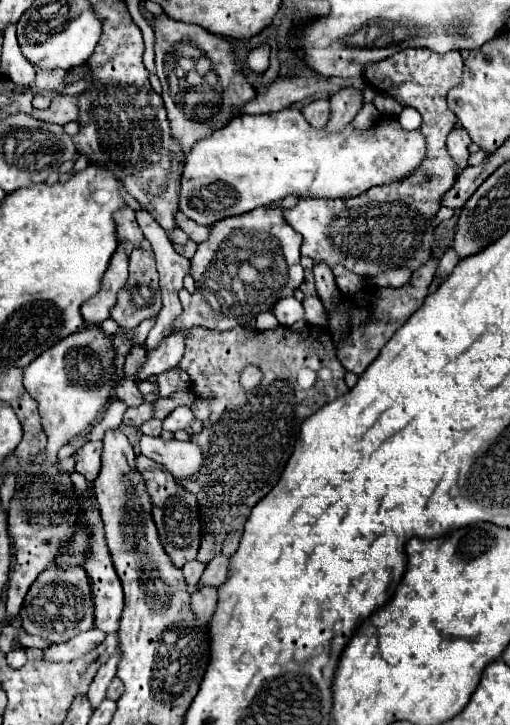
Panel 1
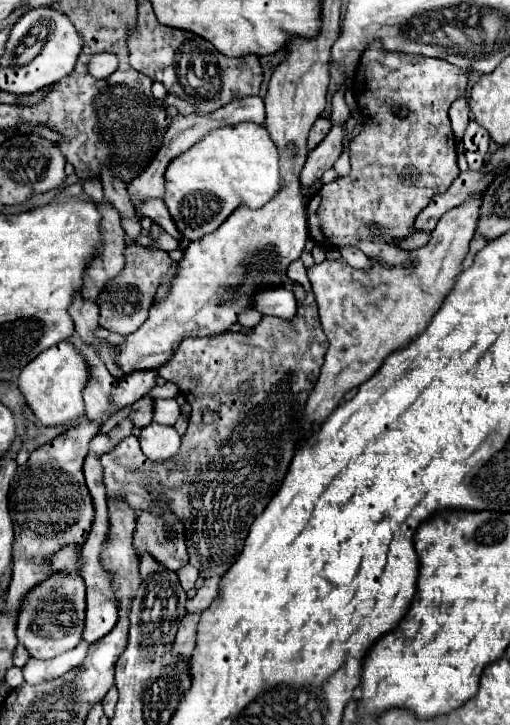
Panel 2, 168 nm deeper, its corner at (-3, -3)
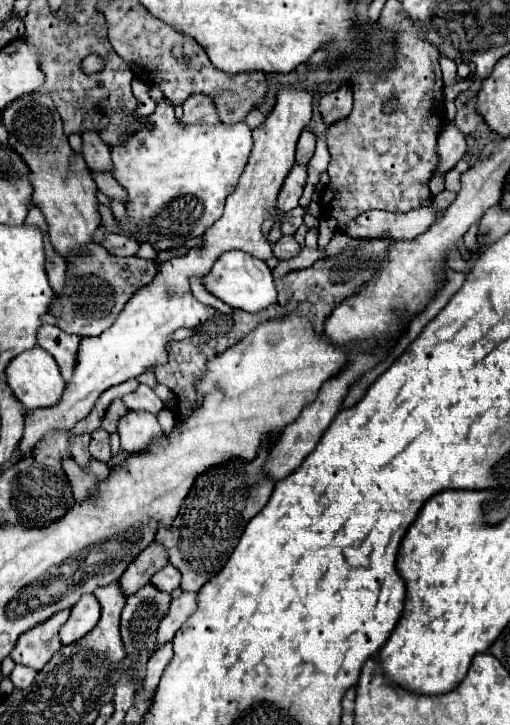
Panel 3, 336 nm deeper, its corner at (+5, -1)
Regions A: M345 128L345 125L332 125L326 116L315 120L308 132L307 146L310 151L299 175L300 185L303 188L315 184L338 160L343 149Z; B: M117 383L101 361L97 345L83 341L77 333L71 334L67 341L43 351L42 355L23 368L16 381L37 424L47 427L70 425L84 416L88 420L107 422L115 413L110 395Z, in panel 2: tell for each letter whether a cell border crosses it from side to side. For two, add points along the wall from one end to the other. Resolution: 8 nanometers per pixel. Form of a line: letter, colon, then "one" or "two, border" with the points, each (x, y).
A: two, border (332, 125), (322, 140), (310, 151)
B: two, border (65, 341), (68, 341), (80, 353), (88, 369), (88, 377), (82, 388), (84, 415)

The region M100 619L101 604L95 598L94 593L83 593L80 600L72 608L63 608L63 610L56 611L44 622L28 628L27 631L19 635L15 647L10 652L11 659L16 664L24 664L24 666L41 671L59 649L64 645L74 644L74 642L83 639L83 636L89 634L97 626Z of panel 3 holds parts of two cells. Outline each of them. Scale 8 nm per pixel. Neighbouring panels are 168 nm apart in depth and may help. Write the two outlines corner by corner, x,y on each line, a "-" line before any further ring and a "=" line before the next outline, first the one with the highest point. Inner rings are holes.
83,593
71,609
67,622
60,628
59,637
64,645
74,644
89,634
101,619
101,604
94,593
=
63,608
56,611
44,622
28,628
19,635
15,647
10,652
12,661
38,671
46,667
47,662
64,646
59,633
71,615
71,609

